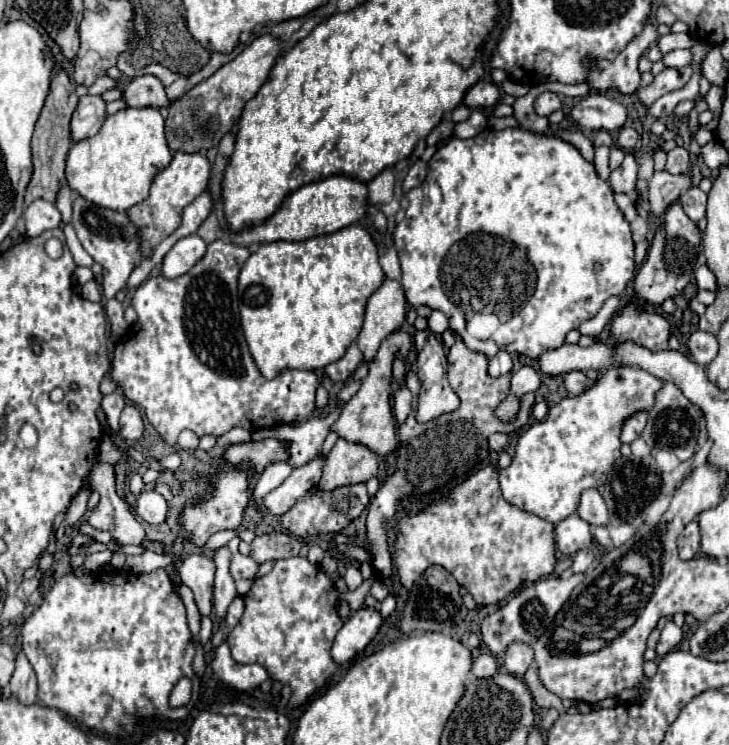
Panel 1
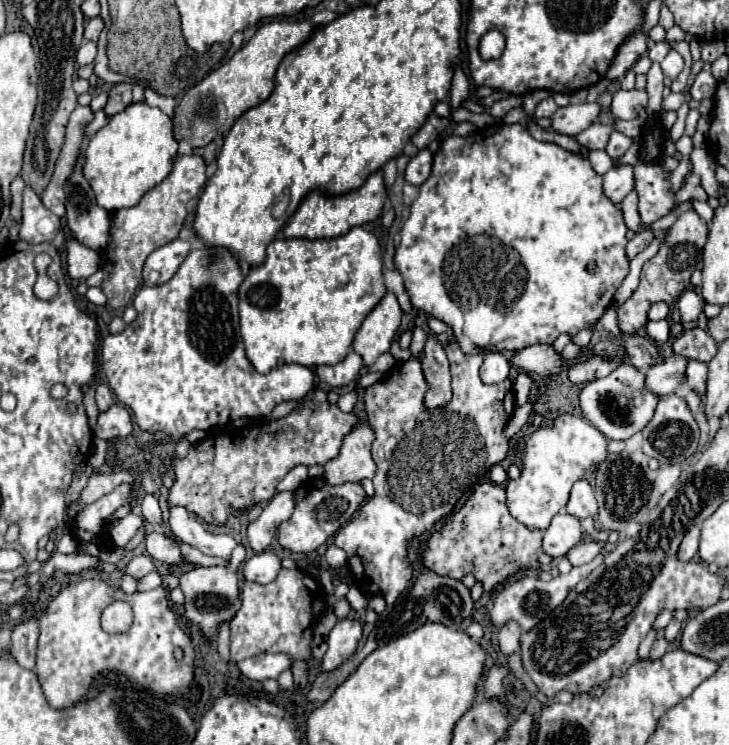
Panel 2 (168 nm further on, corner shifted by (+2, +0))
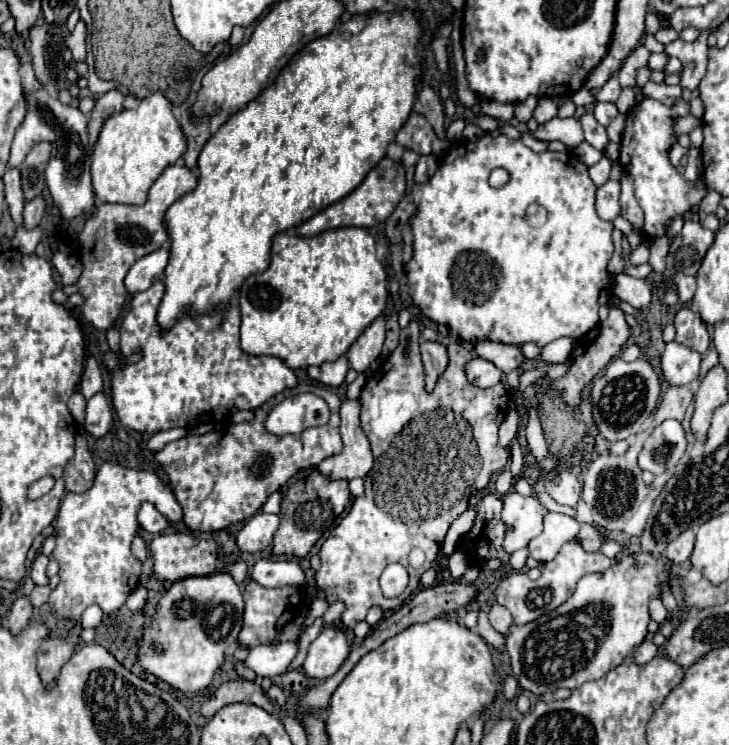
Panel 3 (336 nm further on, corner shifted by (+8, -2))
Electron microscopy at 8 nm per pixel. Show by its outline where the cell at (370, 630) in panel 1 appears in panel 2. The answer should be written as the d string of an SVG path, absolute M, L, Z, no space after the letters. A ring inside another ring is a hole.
M352 617L338 621L328 635L328 651L322 659L322 671L332 671L338 665L342 665L356 651L360 637L362 637L360 621Z

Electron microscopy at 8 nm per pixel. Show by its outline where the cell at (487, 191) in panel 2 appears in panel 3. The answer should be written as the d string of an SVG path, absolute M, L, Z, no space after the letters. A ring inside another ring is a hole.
M486 133L478 141L468 141L468 139L456 141L450 147L450 151L446 153L446 157L442 157L440 167L432 175L432 179L428 183L416 185L412 189L412 197L416 203L416 215L412 217L414 253L412 253L412 259L404 265L404 269L406 269L406 277L408 277L410 297L414 299L414 303L422 311L422 315L440 323L440 325L446 325L450 329L450 333L458 335L462 341L472 343L472 345L488 339L488 341L496 341L496 343L510 343L510 345L536 343L536 345L544 347L560 337L580 339L592 327L596 327L598 309L600 309L600 305L608 303L608 299L612 295L608 261L614 255L614 243L612 243L612 229L614 227L612 227L612 221L604 221L598 217L596 207L594 207L596 187L588 175L588 167L584 163L582 165L580 163L582 161L578 161L574 155L570 161L566 155L554 153L554 151L534 153L524 143L520 143L520 139L510 139L502 133L500 135ZM496 167L502 167L510 173L510 181L500 189L494 189L488 183L488 177L490 177L492 169L496 169Z

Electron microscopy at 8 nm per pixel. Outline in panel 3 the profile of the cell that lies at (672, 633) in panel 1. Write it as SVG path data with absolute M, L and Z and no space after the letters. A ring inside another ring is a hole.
M644 639L644 643L636 649L636 653L634 653L634 661L638 663L638 665L644 665L644 663L648 663L648 661L652 661L654 657L656 657L656 653L658 653L658 647L650 641L650 639Z

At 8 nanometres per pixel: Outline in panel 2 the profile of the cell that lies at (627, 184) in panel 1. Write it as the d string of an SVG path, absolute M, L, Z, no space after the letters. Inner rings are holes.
M622 165L614 167L604 175L604 195L612 203L622 203L622 199L634 189L634 177L632 177L632 167Z

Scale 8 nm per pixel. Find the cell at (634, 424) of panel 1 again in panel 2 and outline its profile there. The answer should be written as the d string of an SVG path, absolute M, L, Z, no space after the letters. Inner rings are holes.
M622 363L616 371L612 371L608 377L590 381L580 391L580 407L586 415L586 419L608 439L628 439L634 433L642 431L646 423L652 419L654 409L658 405L658 397L646 389L646 375L644 371L636 369L630 363Z

